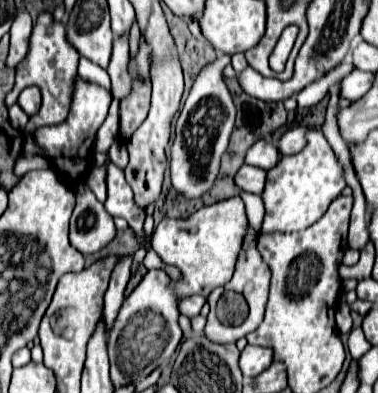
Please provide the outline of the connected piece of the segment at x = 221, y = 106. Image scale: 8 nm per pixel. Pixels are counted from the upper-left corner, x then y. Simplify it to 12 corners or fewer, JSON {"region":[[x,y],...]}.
{"region":[[228,55],[200,69],[176,119],[170,179],[200,199],[218,179],[236,105]]}

